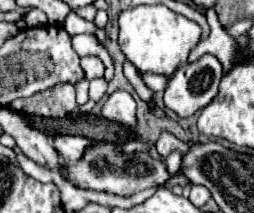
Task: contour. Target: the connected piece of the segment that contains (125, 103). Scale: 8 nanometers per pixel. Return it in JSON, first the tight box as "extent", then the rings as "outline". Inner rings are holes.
{"extent":[102,90,136,130],"outline":[[[118,90],[112,96],[108,96],[108,100],[104,102],[102,116],[110,122],[116,122],[134,130],[136,128],[136,102],[128,92]]]}

